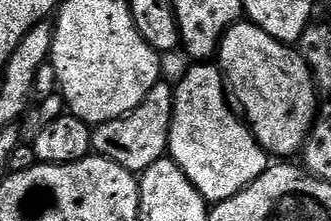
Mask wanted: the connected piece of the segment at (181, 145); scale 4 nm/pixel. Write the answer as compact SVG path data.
M198 62L189 67L191 68L180 79L179 85L174 86L175 102L167 148L170 160L175 161L177 167L181 167L181 171L185 171L186 177L197 187L198 193L204 197L204 200L218 203L232 198L249 183L257 180L267 170L269 155L256 143L250 129L234 113L226 94L222 70L216 64L208 62Z

